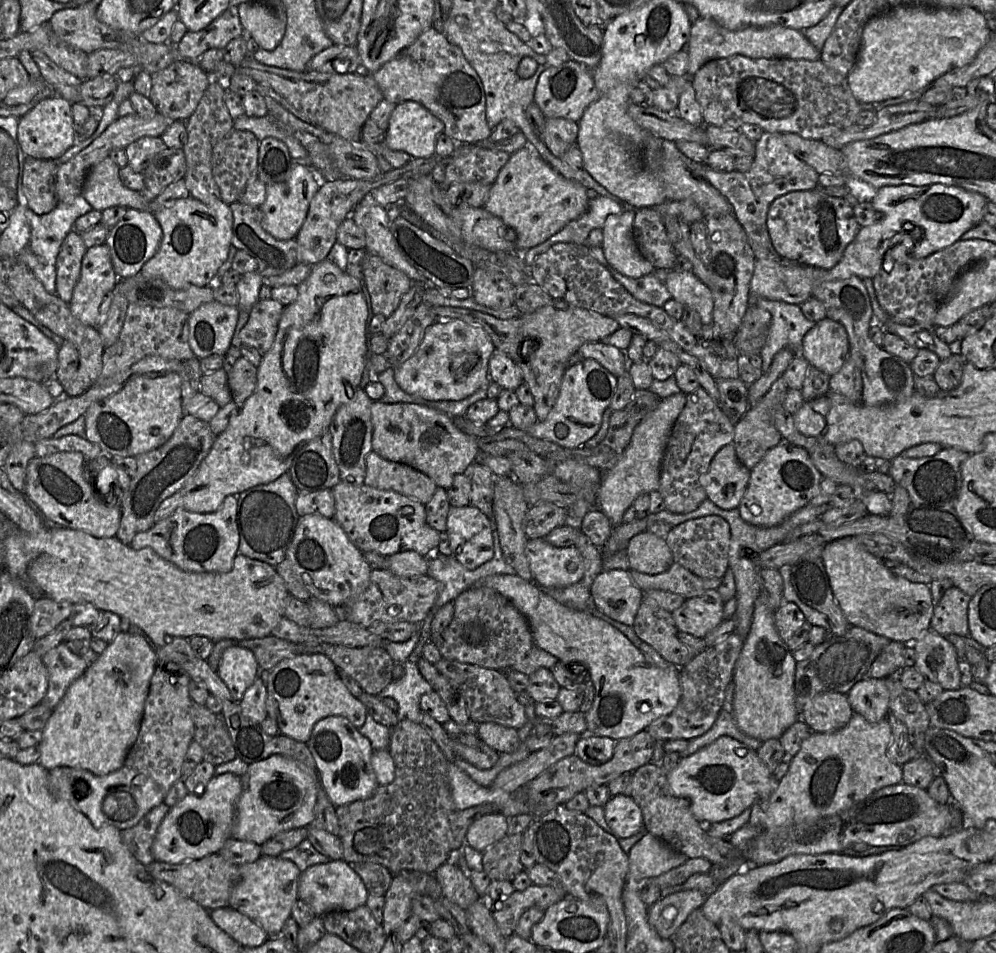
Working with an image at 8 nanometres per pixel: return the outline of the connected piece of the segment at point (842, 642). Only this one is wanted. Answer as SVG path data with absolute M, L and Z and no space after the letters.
M850 626L843 636L834 636L830 641L816 646L807 659L796 664L794 688L800 717L802 718L803 707L820 693L848 694L857 682L866 678L872 663L890 642L891 640L886 637Z

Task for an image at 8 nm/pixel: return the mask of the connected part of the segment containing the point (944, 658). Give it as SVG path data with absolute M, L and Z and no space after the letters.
M933 630L914 643L915 667L924 677L940 684L944 690L962 687L959 657L952 643Z

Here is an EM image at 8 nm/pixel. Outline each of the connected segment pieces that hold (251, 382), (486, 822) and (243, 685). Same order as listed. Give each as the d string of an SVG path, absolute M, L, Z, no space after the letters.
M240 356L228 373L228 386L236 405L241 408L253 394L257 384L258 367Z
M499 812L486 814L468 828L466 844L483 852L508 834L507 817Z
M232 646L223 652L216 672L234 700L240 702L246 690L259 678L259 669L252 651Z

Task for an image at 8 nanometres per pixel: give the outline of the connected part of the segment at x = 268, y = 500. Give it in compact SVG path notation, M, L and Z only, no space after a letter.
M288 473L276 480L254 486L237 495L238 553L276 567L286 557L299 515L295 501L298 490Z

